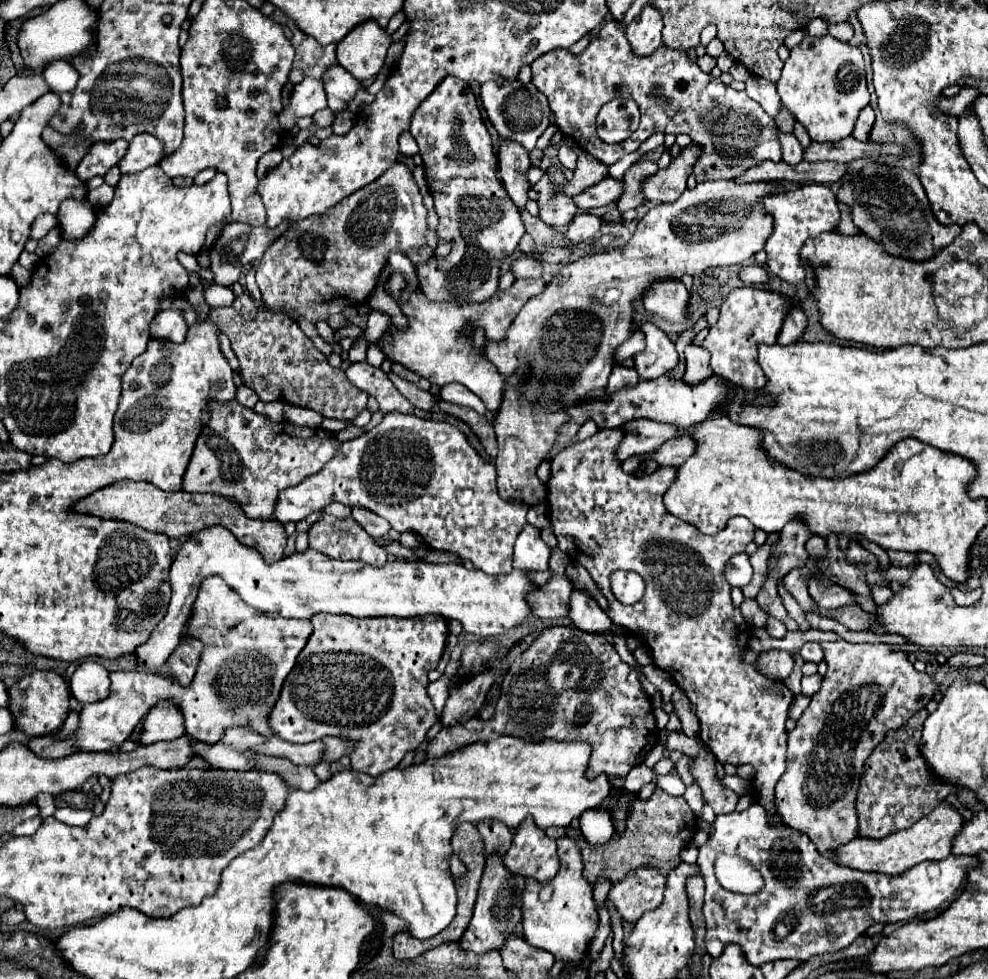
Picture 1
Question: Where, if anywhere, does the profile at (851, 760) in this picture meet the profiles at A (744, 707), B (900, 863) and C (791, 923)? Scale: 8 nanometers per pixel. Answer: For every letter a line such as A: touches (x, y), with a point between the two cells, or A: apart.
A: touches (780, 777)
B: touches (843, 845)
C: touches (809, 838)

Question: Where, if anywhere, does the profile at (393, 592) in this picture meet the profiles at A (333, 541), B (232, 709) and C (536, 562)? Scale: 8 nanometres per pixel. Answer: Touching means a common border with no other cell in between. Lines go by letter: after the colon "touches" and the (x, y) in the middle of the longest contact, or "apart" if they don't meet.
A: touches (346, 559)
B: touches (241, 598)
C: touches (520, 569)

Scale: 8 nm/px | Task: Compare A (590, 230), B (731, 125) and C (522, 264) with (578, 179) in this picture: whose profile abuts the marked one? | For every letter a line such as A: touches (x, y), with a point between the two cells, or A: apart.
A: apart
B: touches (595, 158)
C: apart

